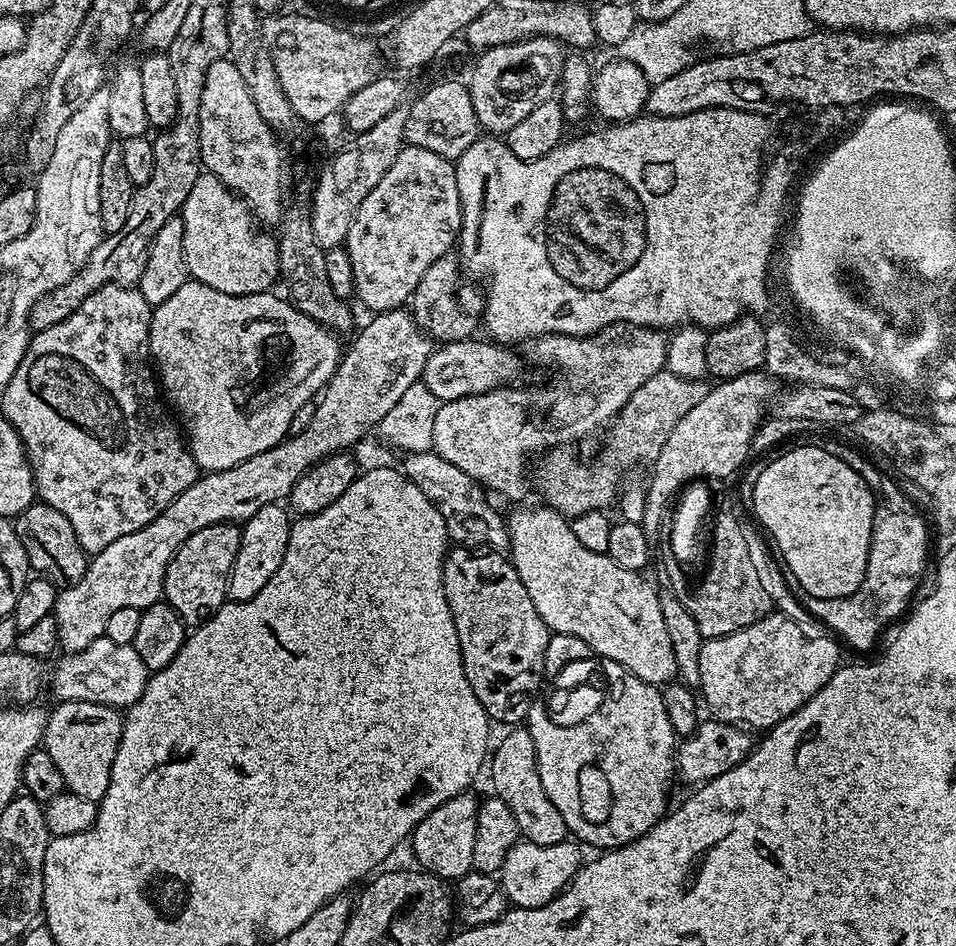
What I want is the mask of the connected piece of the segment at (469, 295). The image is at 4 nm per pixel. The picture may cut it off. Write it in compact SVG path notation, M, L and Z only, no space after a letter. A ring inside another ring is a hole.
M449 254L438 258L426 274L422 274L422 282L414 290L410 301L410 311L416 320L416 325L424 329L433 341L449 344L455 340L466 340L472 332L482 324L485 297L480 296L472 288L464 288L456 296L456 283L462 277L460 261L455 255ZM456 300L460 304L456 304Z

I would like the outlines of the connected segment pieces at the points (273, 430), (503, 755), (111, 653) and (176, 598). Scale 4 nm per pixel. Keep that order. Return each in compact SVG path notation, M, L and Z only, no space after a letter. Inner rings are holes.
M189 278L173 296L166 298L166 302L153 307L148 350L154 361L155 371L158 373L158 384L174 412L174 407L176 407L177 413L175 412L175 415L182 425L188 449L192 452L197 468L204 472L230 470L230 466L238 466L238 462L246 462L246 458L252 456L254 446L271 446L277 443L282 436L280 428L291 429L294 413L298 410L298 406L306 403L306 398L317 395L316 376L321 376L321 378L332 376L340 364L342 344L340 348L339 342L336 341L338 339L337 333L333 329L325 328L323 324L314 322L314 318L299 312L283 295L280 295L281 297L275 296L274 293L275 291L269 290L258 294L231 296L230 294L222 294L222 290L214 290L214 286L206 286L202 282Z
M512 726L500 741L495 741L490 752L490 768L492 764L491 791L506 806L510 806L510 814L514 814L514 822L518 822L521 837L527 843L538 846L558 846L558 842L569 839L570 833L566 822L562 822L562 814L558 814L554 802L542 787L542 778L538 774L538 758L534 750L534 738L530 738L527 727Z
M102 635L80 652L61 657L52 668L52 692L57 701L98 702L117 710L127 710L142 698L142 690L146 690L150 673L132 644L110 642L110 638Z
M235 523L206 526L206 530L190 534L168 563L163 599L189 629L205 624L228 600L228 579L232 576L234 558L238 558L239 545L240 528Z

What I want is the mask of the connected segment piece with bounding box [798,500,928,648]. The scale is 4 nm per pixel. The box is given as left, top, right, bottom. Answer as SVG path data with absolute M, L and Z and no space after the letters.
M909 500L906 508L874 510L872 551L868 553L864 581L851 596L845 596L842 600L819 600L809 592L799 593L800 603L821 625L831 629L845 645L853 644L856 648L874 647L876 635L880 631L881 635L886 626L895 621L892 619L913 603L912 595L915 594L916 587L924 576L924 567L928 564L928 524L920 516L923 515L915 500Z

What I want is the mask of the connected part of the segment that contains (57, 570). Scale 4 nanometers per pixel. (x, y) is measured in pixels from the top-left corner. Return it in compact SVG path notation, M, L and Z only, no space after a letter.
M33 502L29 508L22 510L20 515L15 517L14 527L22 542L22 550L26 550L28 567L35 575L46 577L57 589L61 589L74 586L74 582L79 582L82 574L86 574L89 553L82 550L78 534L74 534L74 526L70 526L66 514L54 510L54 506Z

